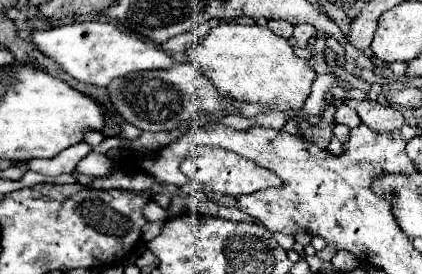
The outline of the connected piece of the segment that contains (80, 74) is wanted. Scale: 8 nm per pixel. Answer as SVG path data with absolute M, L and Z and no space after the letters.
M102 21L58 25L48 31L34 31L28 35L28 39L36 45L36 49L52 57L76 81L102 85L102 87L106 87L112 79L124 77L132 71L168 69L176 65L176 59L168 51L158 49L156 43L136 37L134 33L120 31L112 23L102 23Z

